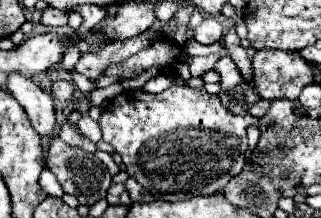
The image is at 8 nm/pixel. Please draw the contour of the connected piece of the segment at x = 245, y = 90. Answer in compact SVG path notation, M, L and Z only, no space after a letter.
M229 56L219 58L215 64L215 72L221 76L221 102L235 114L245 114L247 108L255 102L259 102L259 96L255 90L241 78L235 62Z

